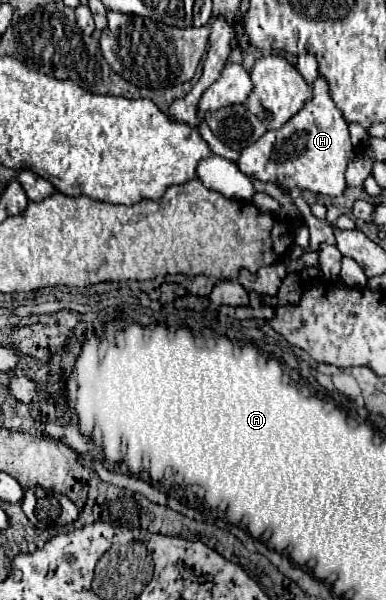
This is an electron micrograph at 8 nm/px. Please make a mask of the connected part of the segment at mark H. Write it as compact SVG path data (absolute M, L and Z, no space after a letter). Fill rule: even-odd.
M319 76L313 82L313 98L279 130L265 132L259 142L247 146L237 166L239 170L259 182L275 182L285 190L309 190L313 194L341 196L345 190L345 170L353 156L353 144L349 138L347 122L343 112L335 106L329 94L327 80Z

